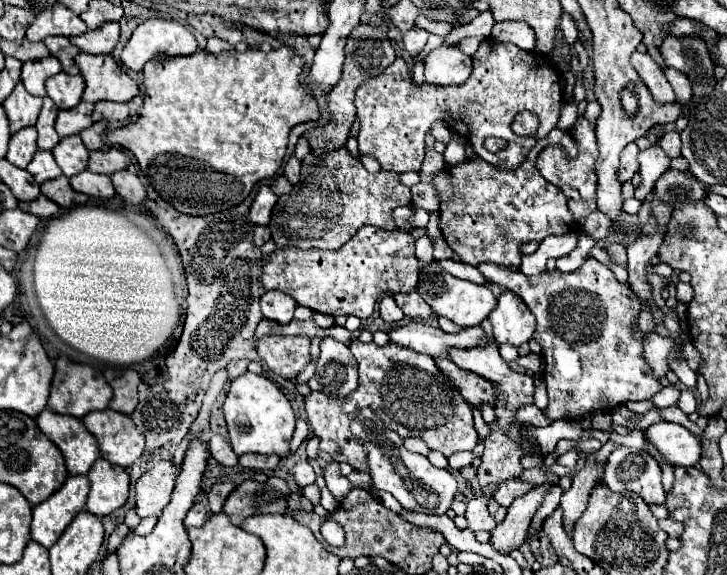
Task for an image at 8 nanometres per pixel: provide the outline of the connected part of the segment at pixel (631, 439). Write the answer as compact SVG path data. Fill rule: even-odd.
M634 430L632 434L625 436L611 432L610 441L618 442L618 444L622 444L622 446L638 448L638 450L642 450L642 452L646 450L646 446L644 446L644 436L642 436L642 432L640 432L640 430Z

